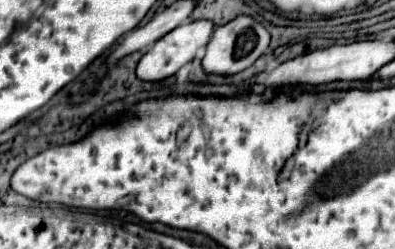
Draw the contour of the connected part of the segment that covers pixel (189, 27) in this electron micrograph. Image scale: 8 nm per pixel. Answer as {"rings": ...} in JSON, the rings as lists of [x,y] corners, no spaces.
{"rings":[[[191,21],[185,23],[165,37],[161,37],[149,53],[145,53],[137,65],[137,77],[141,81],[163,81],[173,77],[183,65],[195,59],[197,51],[205,47],[211,39],[211,21]]]}

